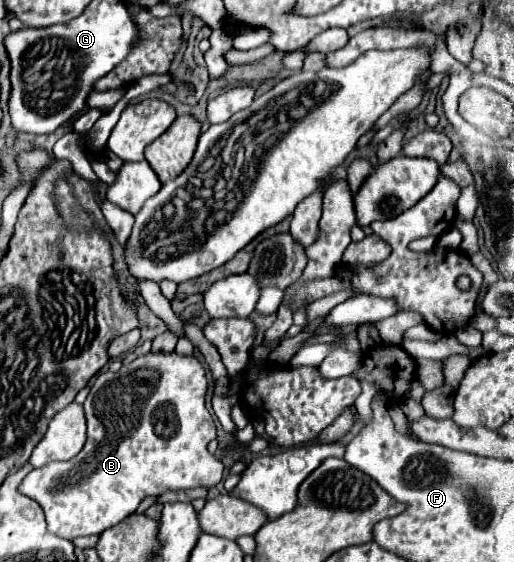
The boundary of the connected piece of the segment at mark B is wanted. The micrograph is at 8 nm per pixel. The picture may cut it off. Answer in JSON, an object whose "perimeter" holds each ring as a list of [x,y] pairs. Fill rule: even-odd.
{"perimeter":[[[150,351],[132,363],[122,365],[116,373],[98,373],[84,401],[88,439],[78,457],[32,469],[18,485],[18,491],[42,507],[50,533],[74,539],[82,535],[98,535],[104,529],[114,527],[134,513],[146,495],[162,495],[170,489],[176,491],[200,485],[214,487],[222,479],[224,465],[206,449],[206,445],[216,437],[214,419],[206,409],[206,393],[208,379],[200,361],[178,353]]]}

